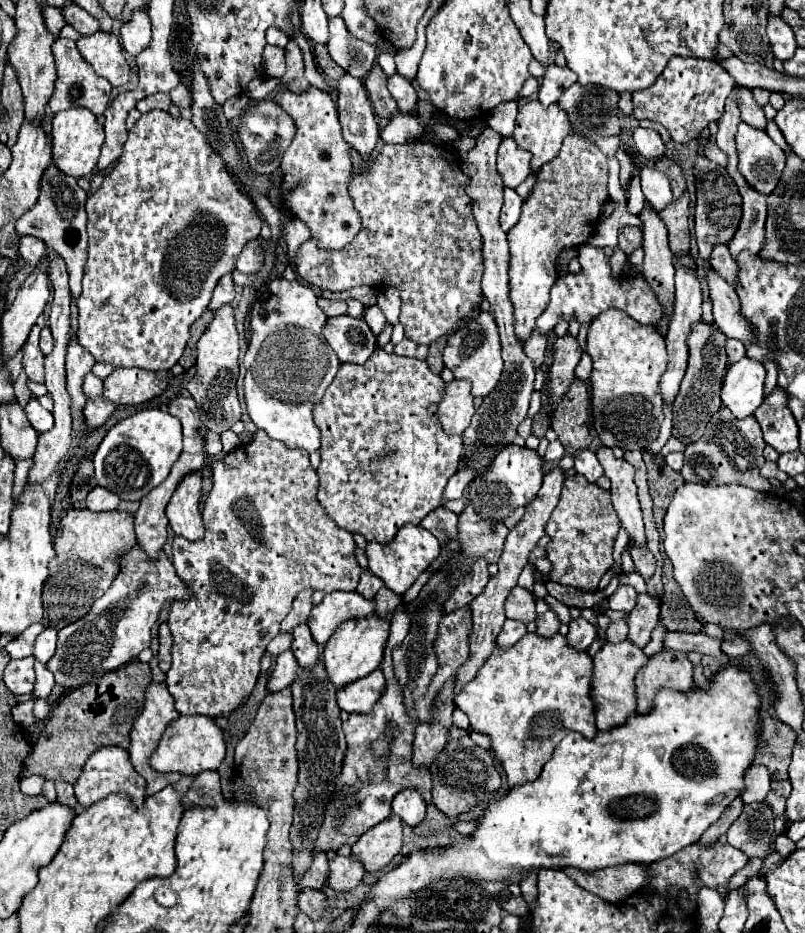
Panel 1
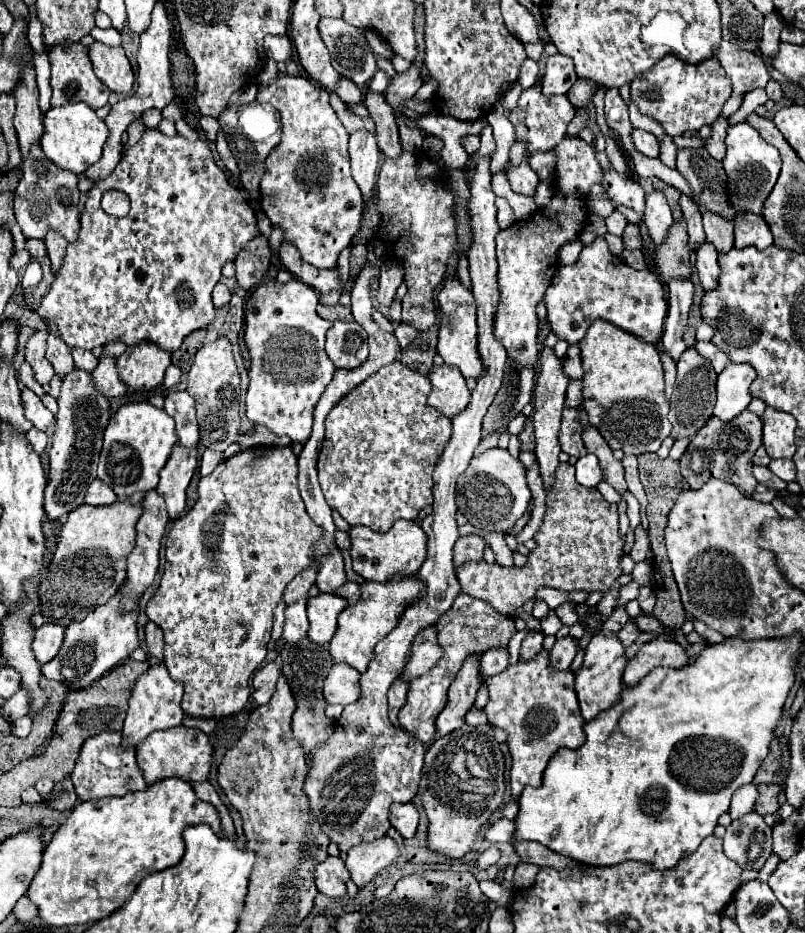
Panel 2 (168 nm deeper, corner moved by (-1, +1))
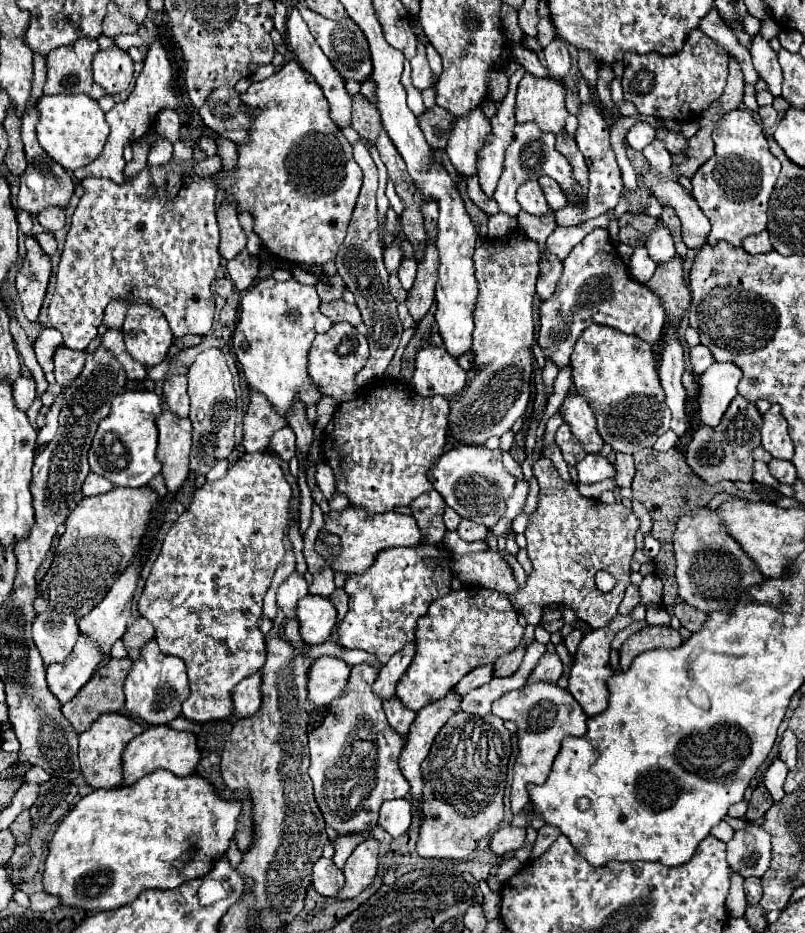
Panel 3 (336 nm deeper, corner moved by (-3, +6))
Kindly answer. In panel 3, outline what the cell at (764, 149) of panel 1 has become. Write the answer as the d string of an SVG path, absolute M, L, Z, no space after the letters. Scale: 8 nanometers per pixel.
M737 109L721 117L713 131L713 141L715 155L703 163L691 179L693 195L713 227L707 243L715 245L715 241L723 239L739 247L743 237L767 227L769 197L781 171L781 163L771 155L761 125L755 123L747 109Z

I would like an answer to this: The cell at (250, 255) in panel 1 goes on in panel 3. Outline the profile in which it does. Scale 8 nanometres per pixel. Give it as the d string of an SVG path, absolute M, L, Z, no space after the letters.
M243 249L235 259L227 263L227 273L239 291L251 287L253 279L257 277L257 271L259 271L259 259L251 255L247 249Z

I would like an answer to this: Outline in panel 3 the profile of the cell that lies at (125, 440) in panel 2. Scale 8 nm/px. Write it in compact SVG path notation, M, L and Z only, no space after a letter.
M125 391L117 395L111 403L111 413L101 419L89 449L91 471L109 479L117 487L147 485L161 471L161 463L155 457L159 413L163 413L161 397L153 391Z

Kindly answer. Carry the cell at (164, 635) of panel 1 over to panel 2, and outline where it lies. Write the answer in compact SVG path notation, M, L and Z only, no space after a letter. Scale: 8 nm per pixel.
M153 622L145 624L145 644L147 644L147 664L163 664L163 632Z

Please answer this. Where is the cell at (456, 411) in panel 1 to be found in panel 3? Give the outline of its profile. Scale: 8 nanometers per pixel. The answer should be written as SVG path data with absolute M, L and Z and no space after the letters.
M427 345L417 353L417 361L415 361L415 375L411 379L411 387L415 393L423 395L423 397L433 397L433 395L443 395L445 399L453 399L459 397L463 393L467 385L467 373L459 367L457 359L449 357L449 353L445 351L445 347L435 347L435 345Z

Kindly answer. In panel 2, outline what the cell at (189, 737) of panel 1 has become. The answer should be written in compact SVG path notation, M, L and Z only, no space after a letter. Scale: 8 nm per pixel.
M169 728L163 732L149 734L143 742L137 744L137 766L143 770L143 778L147 784L153 784L163 778L179 776L181 780L191 782L203 782L207 780L209 768L211 768L211 754L213 748L209 744L209 738L197 730L197 728Z

